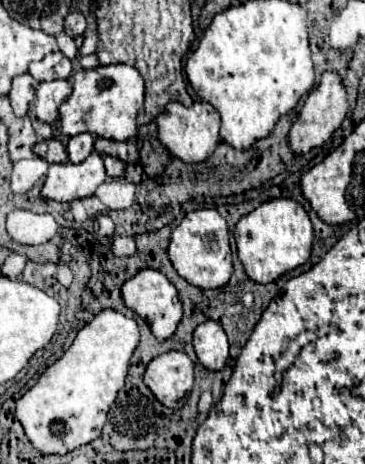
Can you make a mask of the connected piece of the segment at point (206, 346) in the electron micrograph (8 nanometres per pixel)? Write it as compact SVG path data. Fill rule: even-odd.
M207 319L199 323L193 341L195 341L193 343L195 353L203 367L211 371L219 371L225 367L225 361L229 357L229 343L223 327L217 321Z

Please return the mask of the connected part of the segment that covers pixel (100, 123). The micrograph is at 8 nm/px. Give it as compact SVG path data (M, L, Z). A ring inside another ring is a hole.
M99 65L95 69L81 69L75 73L73 93L59 107L61 131L69 137L79 133L93 133L113 141L131 139L137 133L137 113L143 107L143 95L145 83L135 67Z

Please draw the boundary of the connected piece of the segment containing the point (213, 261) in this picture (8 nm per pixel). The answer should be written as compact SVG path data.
M197 209L197 211L187 213L183 217L183 221L171 231L167 255L169 255L175 271L185 281L189 281L201 289L223 287L233 273L227 223L215 209Z

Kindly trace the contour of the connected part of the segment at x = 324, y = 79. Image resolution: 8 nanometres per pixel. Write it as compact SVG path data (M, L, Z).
M325 71L321 75L321 83L309 93L297 121L293 123L293 127L289 131L291 151L293 153L307 153L313 147L321 147L333 135L333 131L337 131L341 127L345 115L347 115L347 91L345 91L343 79L339 73Z

